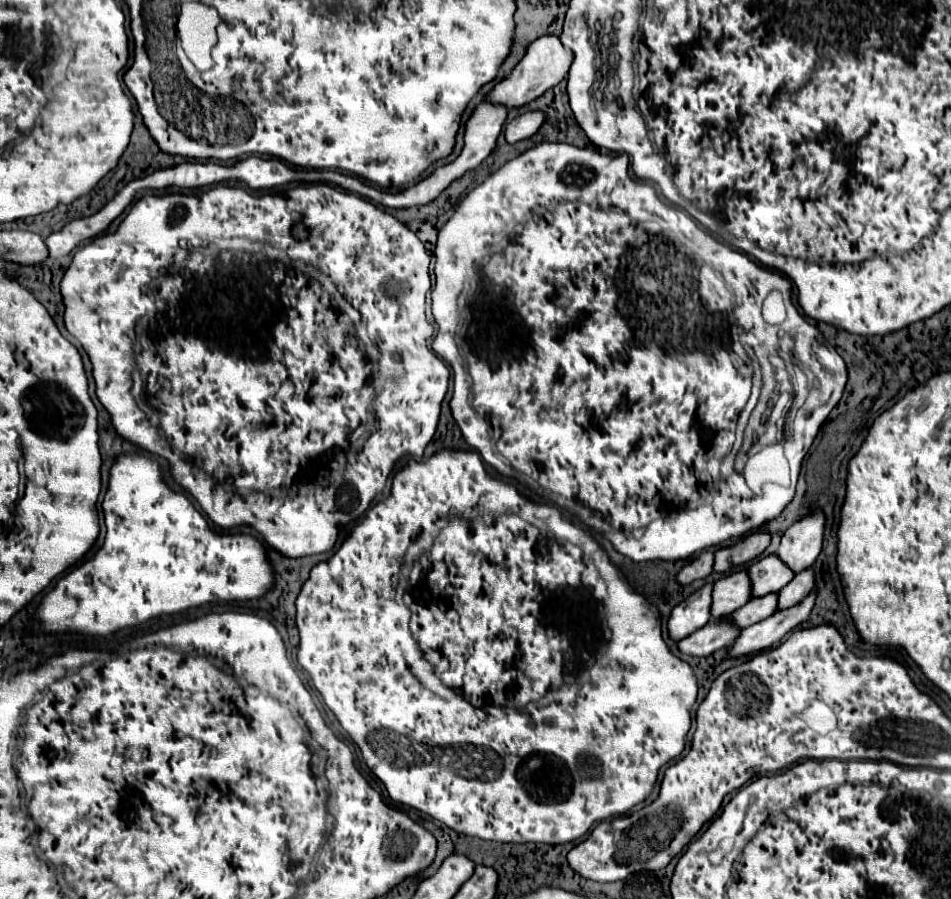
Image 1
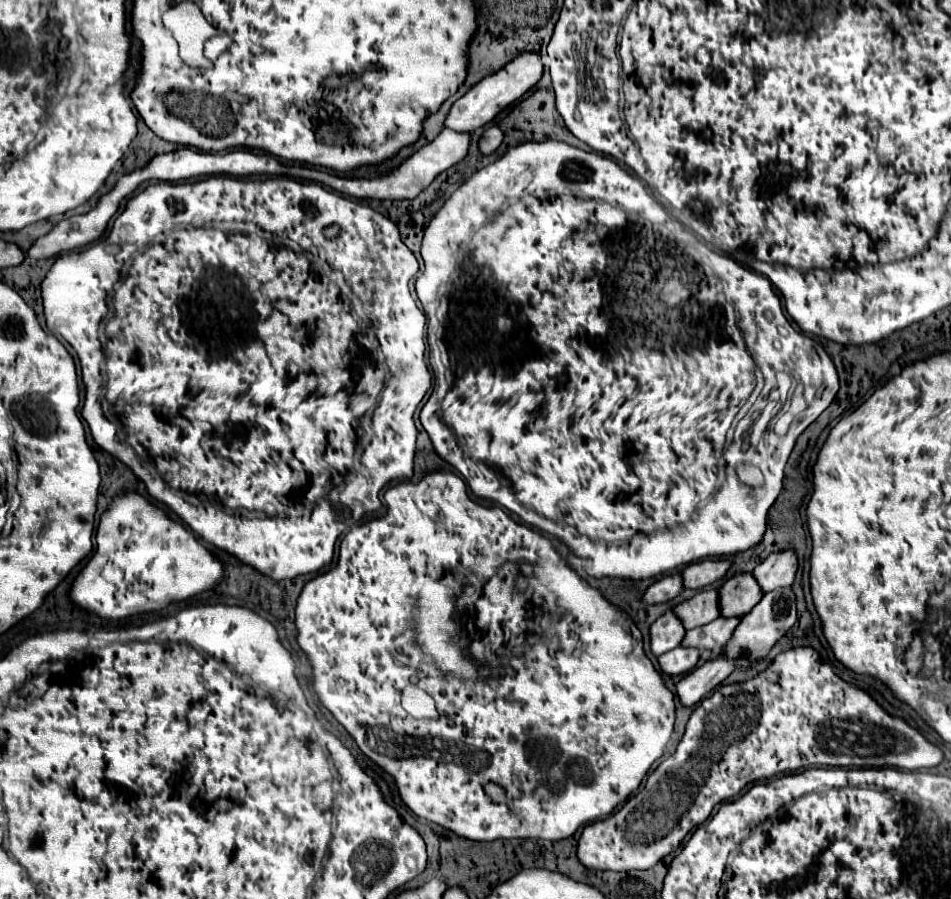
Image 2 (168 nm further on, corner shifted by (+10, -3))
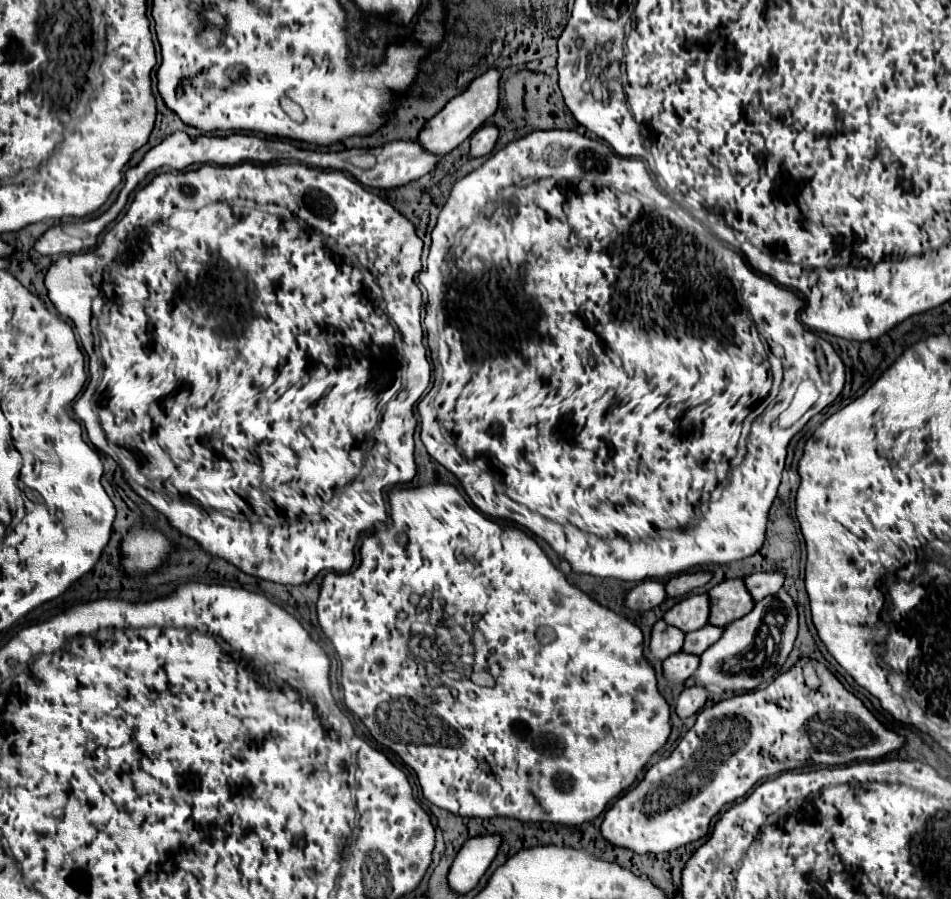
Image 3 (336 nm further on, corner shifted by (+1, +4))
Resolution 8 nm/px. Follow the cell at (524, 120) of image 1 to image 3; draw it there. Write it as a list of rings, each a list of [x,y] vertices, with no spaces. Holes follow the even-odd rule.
[[[484,124],[480,130],[474,132],[470,140],[470,152],[472,156],[488,156],[498,140],[498,126],[494,124]]]

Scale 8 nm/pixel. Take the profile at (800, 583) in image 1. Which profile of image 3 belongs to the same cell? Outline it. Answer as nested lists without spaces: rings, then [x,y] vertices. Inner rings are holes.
[[[782,588],[776,594],[762,598],[752,608],[750,614],[726,626],[722,638],[700,656],[696,678],[706,688],[730,692],[750,692],[756,688],[766,688],[786,662],[796,640],[796,632],[798,632],[796,602]]]

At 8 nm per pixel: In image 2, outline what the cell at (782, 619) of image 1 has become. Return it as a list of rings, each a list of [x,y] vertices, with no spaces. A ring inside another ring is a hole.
[[[717,657],[707,661],[705,665],[693,669],[677,683],[677,697],[683,707],[695,707],[699,701],[703,701],[721,681],[725,681],[735,663]]]

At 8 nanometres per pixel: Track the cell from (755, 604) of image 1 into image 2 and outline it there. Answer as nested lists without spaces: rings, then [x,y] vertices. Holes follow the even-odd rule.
[[[719,617],[719,619],[707,623],[703,627],[687,631],[681,645],[693,647],[699,651],[705,649],[705,651],[717,653],[725,645],[725,641],[731,637],[731,631],[735,629],[735,625],[739,625],[739,617],[731,617],[731,619]]]

